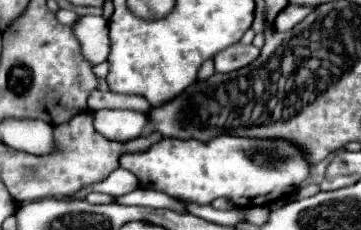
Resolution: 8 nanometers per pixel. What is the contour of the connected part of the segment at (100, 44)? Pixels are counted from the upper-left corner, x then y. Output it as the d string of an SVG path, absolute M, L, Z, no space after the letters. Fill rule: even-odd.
M82 16L74 26L76 38L84 48L84 56L94 64L100 64L110 54L110 38L108 38L108 20L102 16Z

